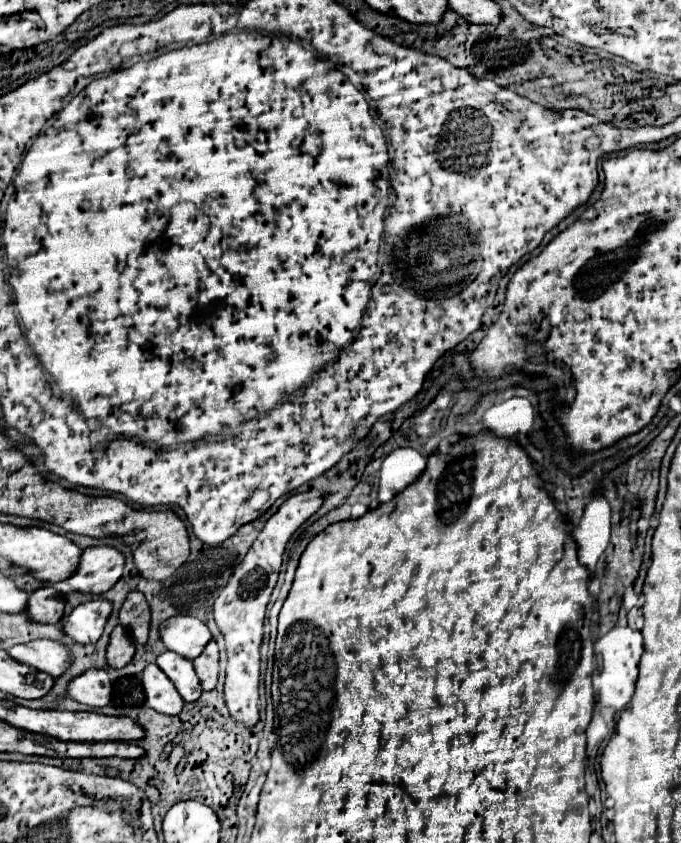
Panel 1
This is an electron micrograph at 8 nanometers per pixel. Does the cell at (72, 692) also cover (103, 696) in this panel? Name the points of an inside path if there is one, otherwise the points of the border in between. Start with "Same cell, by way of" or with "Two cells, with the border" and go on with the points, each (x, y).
Same cell, by way of (88, 695)

